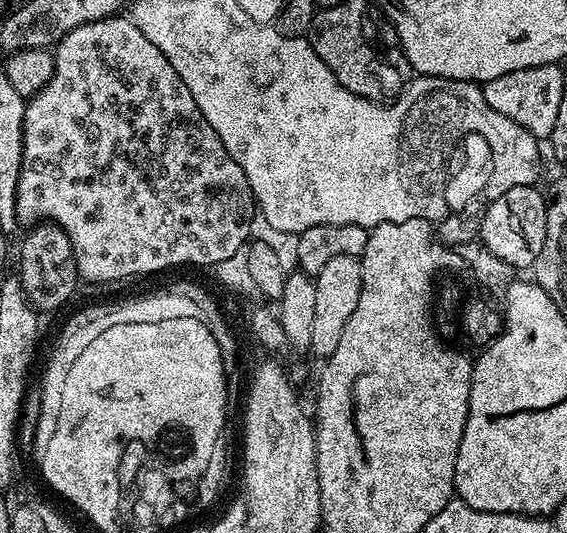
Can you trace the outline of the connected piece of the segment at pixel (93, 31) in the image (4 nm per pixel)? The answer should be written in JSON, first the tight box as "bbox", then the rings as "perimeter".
{"bbox":[16,16,256,282],"perimeter":[[[115,16],[112,18],[101,18],[92,24],[84,24],[80,28],[72,28],[72,32],[68,32],[58,41],[53,55],[54,75],[52,80],[48,80],[48,84],[44,84],[42,91],[27,101],[26,111],[24,112],[24,156],[22,157],[22,167],[20,168],[18,195],[16,196],[16,216],[19,223],[23,227],[29,228],[49,220],[56,223],[60,228],[64,228],[64,232],[72,240],[72,248],[74,249],[76,264],[78,265],[78,277],[85,281],[87,278],[90,282],[118,282],[121,278],[134,278],[137,274],[154,274],[157,270],[168,269],[169,266],[194,265],[214,268],[219,262],[237,259],[238,249],[241,248],[242,250],[252,238],[250,229],[256,213],[254,193],[248,184],[248,176],[244,176],[244,168],[240,168],[240,164],[236,164],[236,160],[232,160],[228,148],[220,140],[220,136],[216,136],[212,124],[208,124],[208,120],[204,120],[204,112],[200,112],[200,108],[196,108],[196,100],[192,100],[192,92],[188,92],[188,84],[184,84],[184,80],[180,80],[180,76],[176,76],[176,68],[172,68],[172,64],[168,64],[164,52],[160,52],[160,48],[156,48],[156,44],[152,44],[152,40],[148,40],[148,36],[144,36],[144,32],[140,32],[140,28],[136,28],[136,24],[129,17]]]}

